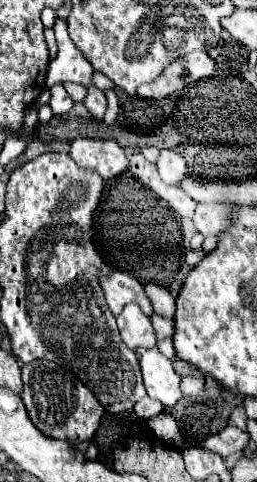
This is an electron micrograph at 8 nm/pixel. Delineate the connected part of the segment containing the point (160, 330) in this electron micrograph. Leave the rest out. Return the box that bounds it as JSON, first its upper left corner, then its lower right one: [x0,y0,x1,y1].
[151,314,175,340]

